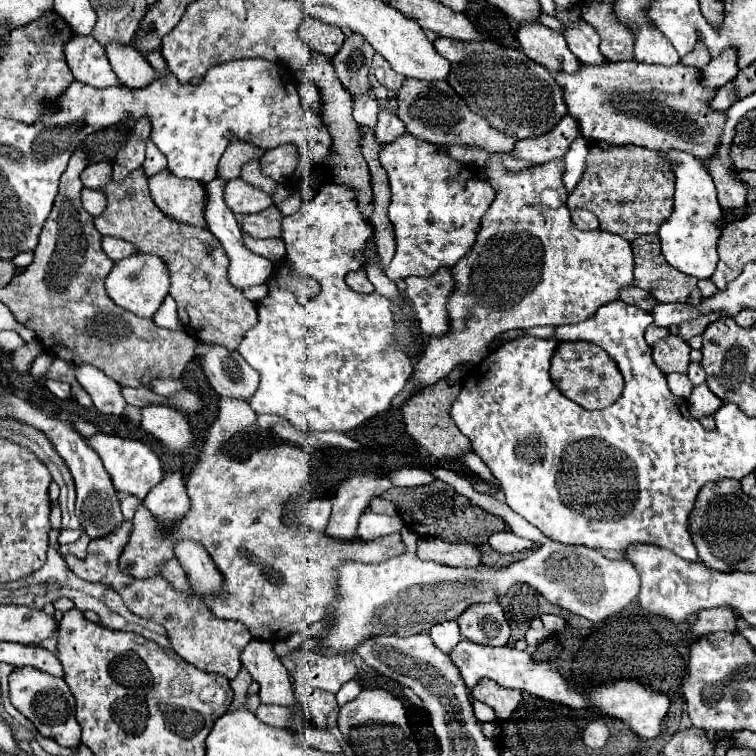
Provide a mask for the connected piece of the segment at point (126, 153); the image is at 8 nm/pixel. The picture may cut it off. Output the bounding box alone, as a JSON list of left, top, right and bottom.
[113,120,149,180]

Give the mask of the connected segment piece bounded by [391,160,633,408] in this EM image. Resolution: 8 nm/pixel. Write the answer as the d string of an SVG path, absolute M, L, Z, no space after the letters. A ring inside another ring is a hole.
M555 160L555 162L545 162L541 166L533 166L531 170L525 170L525 172L517 172L517 174L511 174L511 172L501 172L501 168L487 168L487 172L493 172L493 188L497 190L497 198L495 202L491 204L491 208L485 212L483 216L483 226L481 226L481 232L477 236L477 242L473 244L473 248L453 266L451 274L453 274L453 280L455 280L455 288L449 296L449 302L447 302L447 312L449 312L449 330L447 334L443 336L429 336L429 342L427 342L427 348L421 356L421 360L415 364L415 372L411 374L411 378L407 380L405 388L393 398L393 408L401 408L413 394L417 394L421 388L427 388L435 382L439 382L441 378L445 378L457 364L463 364L463 362L471 362L471 364L479 364L485 356L487 356L487 348L489 344L503 332L507 330L517 330L517 328L531 328L531 326L561 326L561 324L577 324L581 320L587 320L589 316L593 316L593 312L603 306L603 304L609 304L613 300L619 298L619 288L623 286L631 286L633 284L633 254L631 254L631 244L617 236L617 234L609 234L605 230L593 230L593 232L581 232L573 226L571 222L571 216L569 216L569 210L567 210L567 192L565 192L565 186L563 186L563 180L561 180L561 174L563 174L563 160Z

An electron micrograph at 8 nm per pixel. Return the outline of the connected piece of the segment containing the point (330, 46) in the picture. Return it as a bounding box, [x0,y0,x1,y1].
[299,16,345,58]

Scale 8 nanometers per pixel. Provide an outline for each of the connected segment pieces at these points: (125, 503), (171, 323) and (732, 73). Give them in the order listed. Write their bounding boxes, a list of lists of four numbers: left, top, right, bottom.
[[121,496,141,520],[153,296,181,330],[701,48,739,88]]

